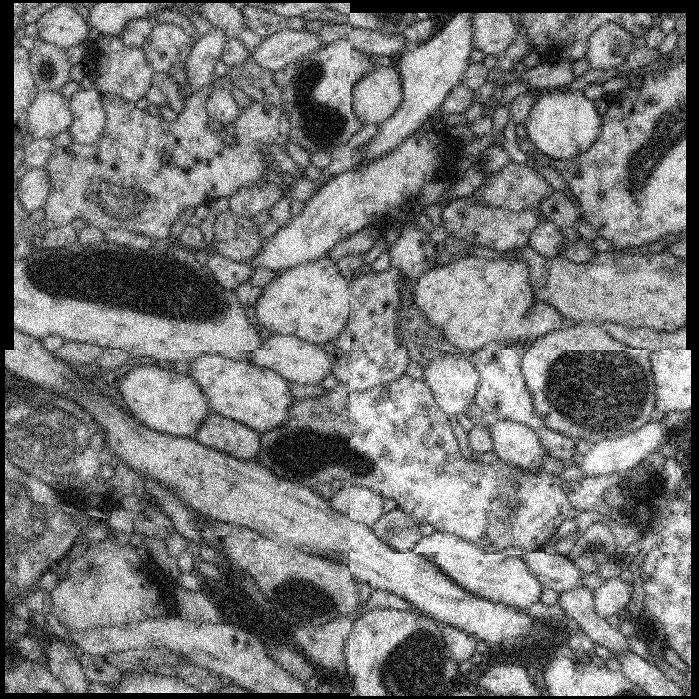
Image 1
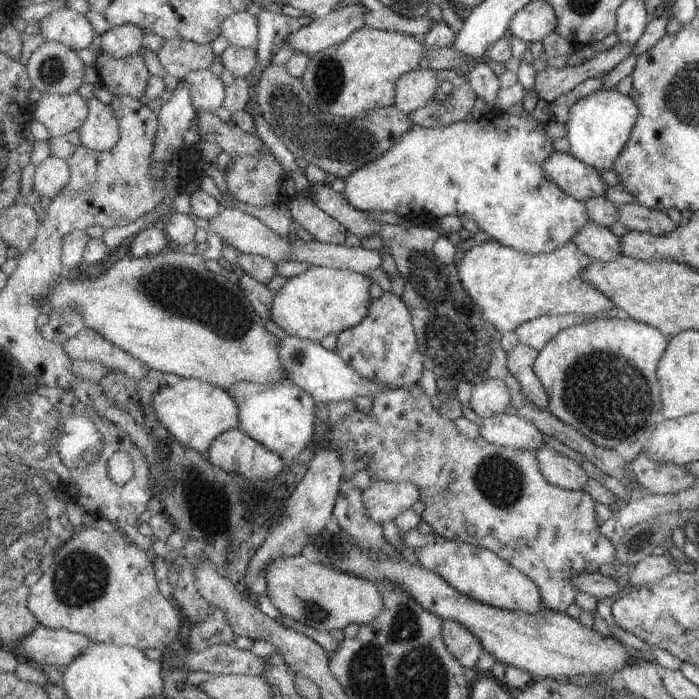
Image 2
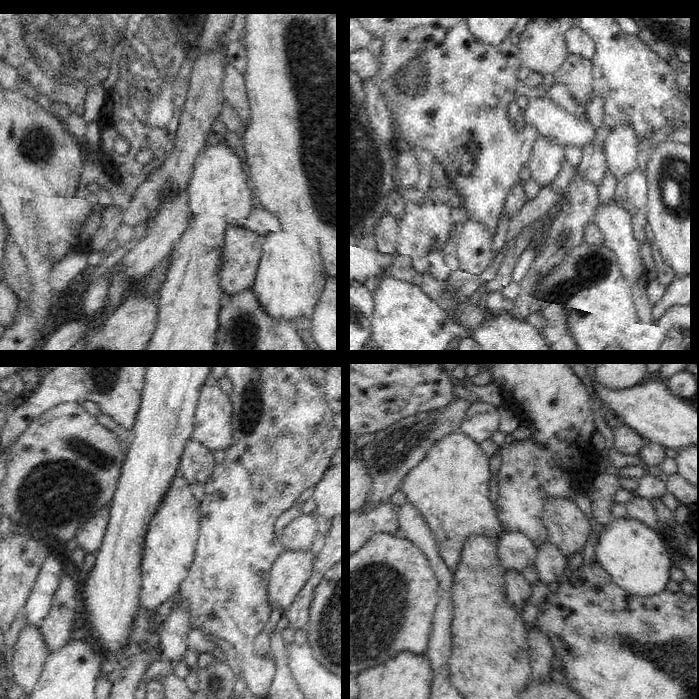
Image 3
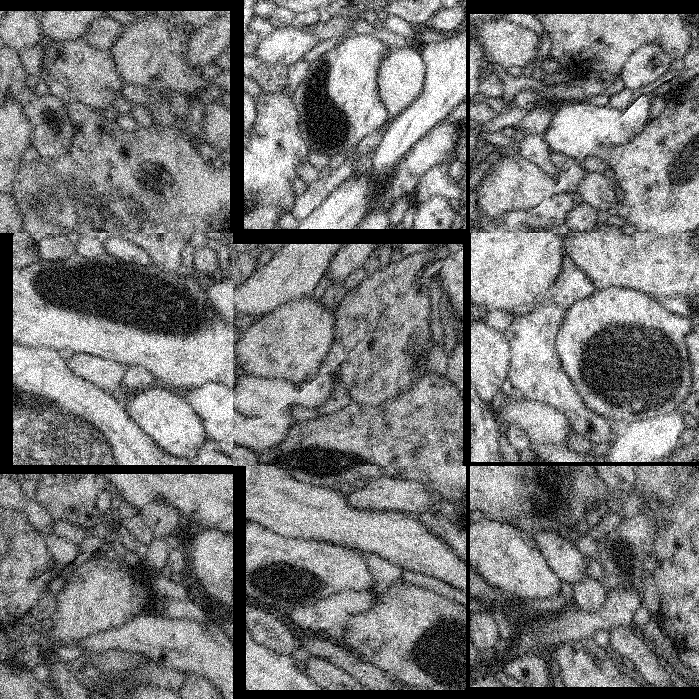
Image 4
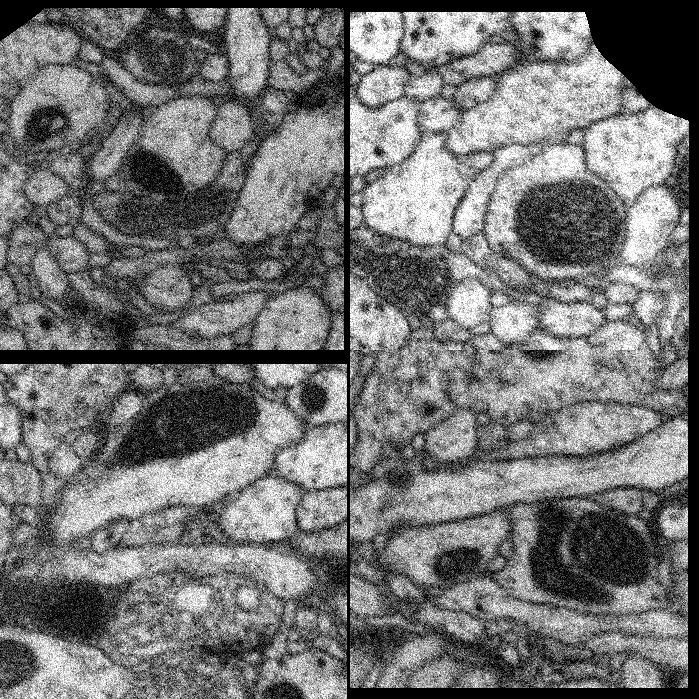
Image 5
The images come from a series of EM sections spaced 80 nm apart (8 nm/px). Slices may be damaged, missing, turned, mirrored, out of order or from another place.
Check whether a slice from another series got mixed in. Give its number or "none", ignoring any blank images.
none

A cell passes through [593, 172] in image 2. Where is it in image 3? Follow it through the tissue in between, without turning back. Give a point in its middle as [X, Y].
[566, 524]

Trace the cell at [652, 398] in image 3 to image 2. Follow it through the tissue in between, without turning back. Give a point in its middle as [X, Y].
[491, 21]

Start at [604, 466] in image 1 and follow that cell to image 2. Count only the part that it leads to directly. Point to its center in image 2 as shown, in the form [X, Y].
[694, 437]

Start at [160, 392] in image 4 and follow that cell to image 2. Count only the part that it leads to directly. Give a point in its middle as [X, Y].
[196, 413]

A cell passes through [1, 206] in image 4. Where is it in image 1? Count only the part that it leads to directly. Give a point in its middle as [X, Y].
[35, 189]

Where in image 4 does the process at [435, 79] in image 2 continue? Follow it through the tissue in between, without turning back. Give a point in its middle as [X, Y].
[401, 79]

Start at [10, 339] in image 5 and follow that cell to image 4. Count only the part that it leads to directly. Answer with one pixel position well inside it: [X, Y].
[54, 132]

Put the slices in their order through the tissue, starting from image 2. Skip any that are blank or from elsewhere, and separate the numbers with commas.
2, 5, 3, 1, 4

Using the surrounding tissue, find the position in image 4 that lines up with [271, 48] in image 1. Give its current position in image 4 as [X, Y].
[289, 41]

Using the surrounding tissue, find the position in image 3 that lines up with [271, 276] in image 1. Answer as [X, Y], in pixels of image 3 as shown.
[427, 287]

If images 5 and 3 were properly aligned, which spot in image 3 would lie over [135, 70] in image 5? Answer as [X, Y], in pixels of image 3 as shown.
[682, 314]

